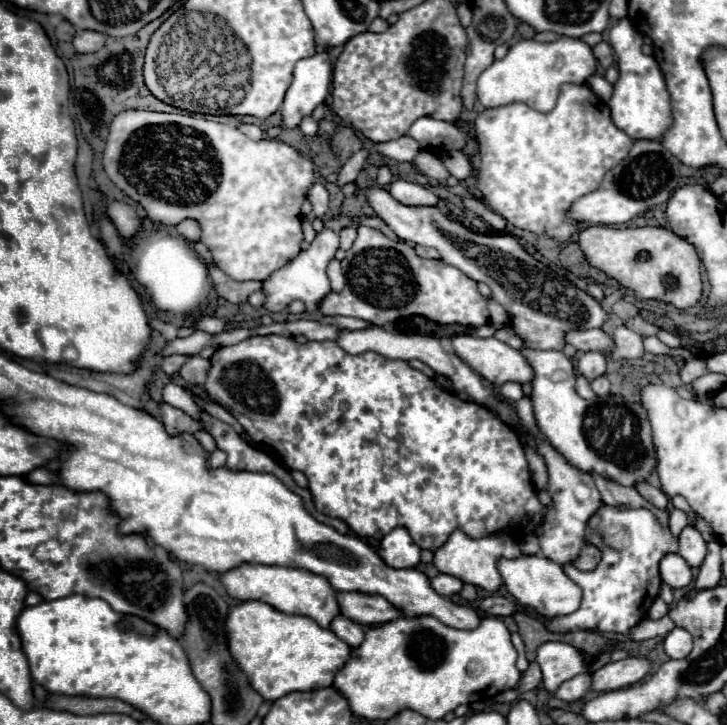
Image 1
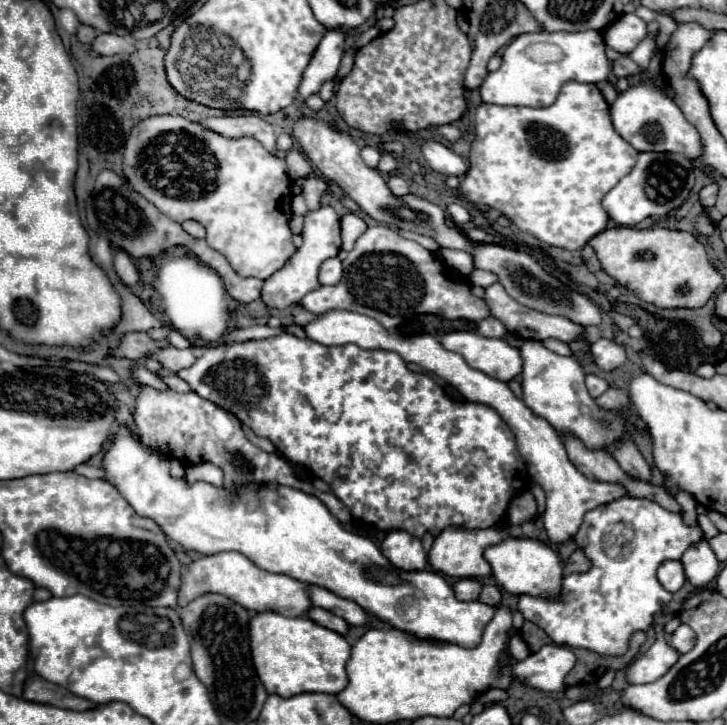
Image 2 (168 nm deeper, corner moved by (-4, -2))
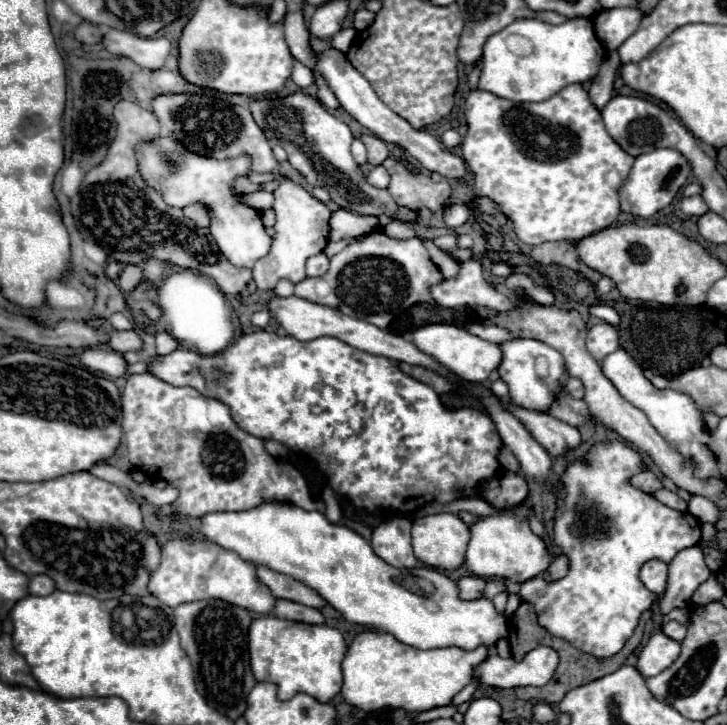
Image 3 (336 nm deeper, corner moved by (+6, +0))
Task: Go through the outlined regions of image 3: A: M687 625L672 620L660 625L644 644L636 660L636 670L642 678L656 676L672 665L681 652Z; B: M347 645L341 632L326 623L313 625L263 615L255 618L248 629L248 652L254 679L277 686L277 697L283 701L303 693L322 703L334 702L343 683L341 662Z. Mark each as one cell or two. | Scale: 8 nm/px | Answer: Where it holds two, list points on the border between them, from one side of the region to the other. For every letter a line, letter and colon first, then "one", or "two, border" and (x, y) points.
A: two, border (658, 629), (669, 637), (680, 643)
B: one

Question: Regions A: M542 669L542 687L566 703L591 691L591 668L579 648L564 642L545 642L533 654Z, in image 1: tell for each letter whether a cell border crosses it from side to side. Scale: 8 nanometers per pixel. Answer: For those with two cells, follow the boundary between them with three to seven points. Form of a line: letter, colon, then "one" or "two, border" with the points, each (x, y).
A: two, border (590, 673), (579, 673), (566, 679), (551, 693)

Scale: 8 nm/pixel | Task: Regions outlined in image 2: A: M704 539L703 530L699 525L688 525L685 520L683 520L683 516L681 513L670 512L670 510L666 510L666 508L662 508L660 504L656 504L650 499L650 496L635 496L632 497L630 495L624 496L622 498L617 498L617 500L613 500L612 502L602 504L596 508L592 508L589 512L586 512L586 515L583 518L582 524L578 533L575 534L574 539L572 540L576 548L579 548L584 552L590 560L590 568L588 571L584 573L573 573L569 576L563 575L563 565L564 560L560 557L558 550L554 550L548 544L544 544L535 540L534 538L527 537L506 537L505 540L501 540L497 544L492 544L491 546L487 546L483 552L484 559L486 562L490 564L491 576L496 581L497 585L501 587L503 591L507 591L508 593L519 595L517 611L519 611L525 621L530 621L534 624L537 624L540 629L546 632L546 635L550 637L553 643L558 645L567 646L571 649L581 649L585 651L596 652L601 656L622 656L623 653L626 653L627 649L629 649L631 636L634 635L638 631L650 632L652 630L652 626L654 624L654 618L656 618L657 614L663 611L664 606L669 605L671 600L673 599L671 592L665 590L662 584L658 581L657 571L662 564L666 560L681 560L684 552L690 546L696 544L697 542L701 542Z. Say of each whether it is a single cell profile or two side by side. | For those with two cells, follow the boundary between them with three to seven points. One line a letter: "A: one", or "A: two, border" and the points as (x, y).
A: two, border (564, 576), (561, 579), (559, 591), (555, 596), (529, 595), (527, 593), (519, 595)

